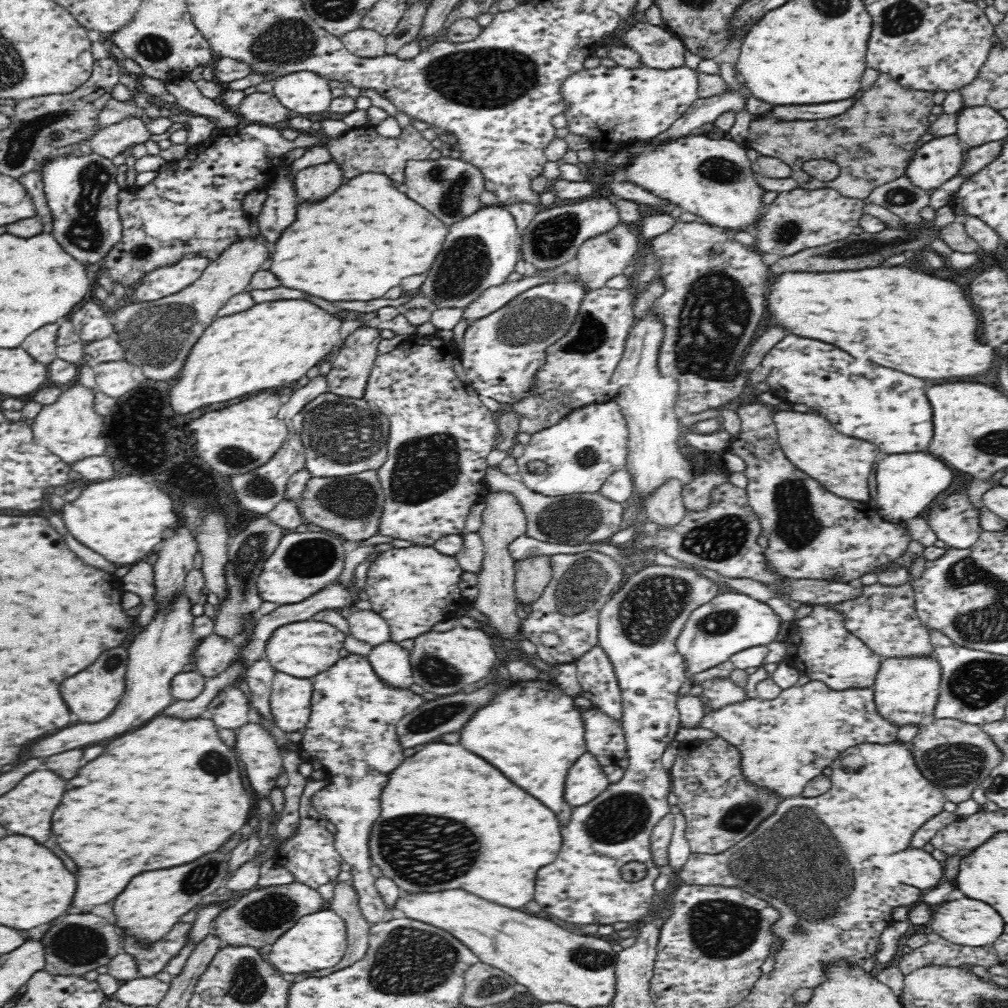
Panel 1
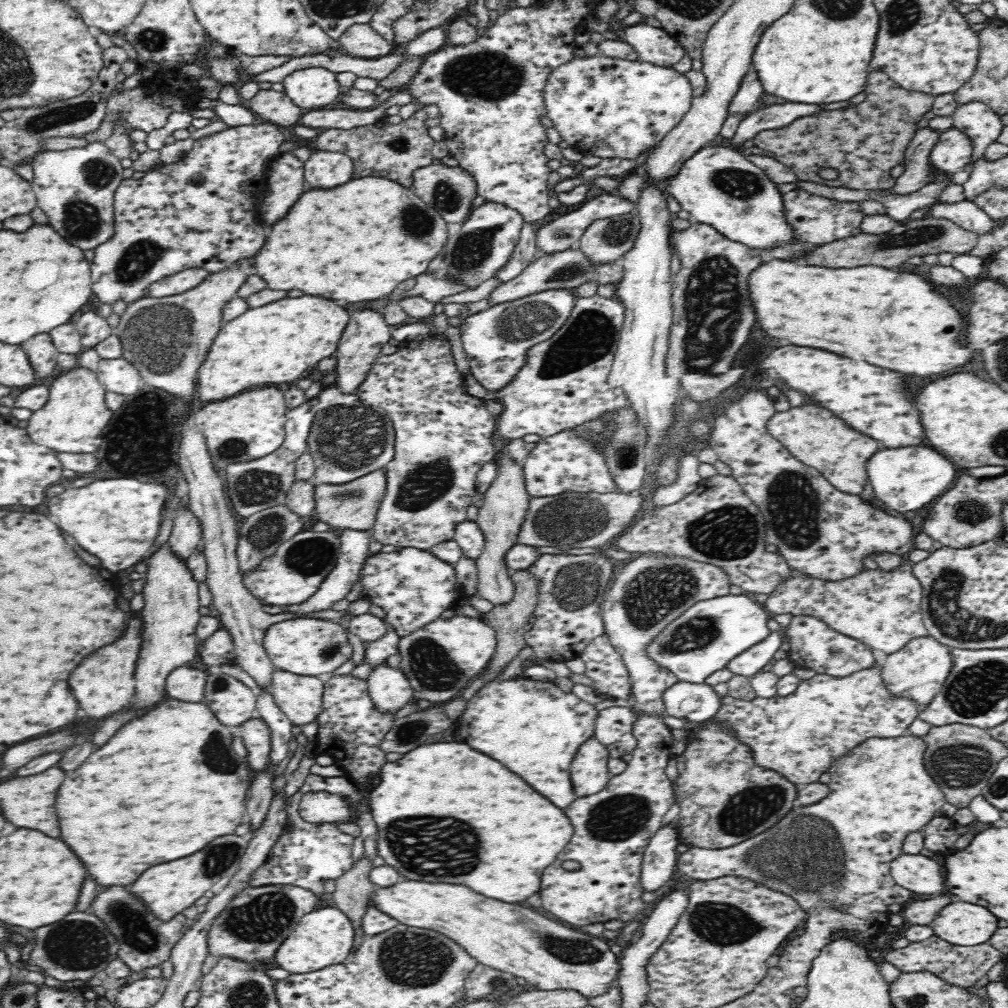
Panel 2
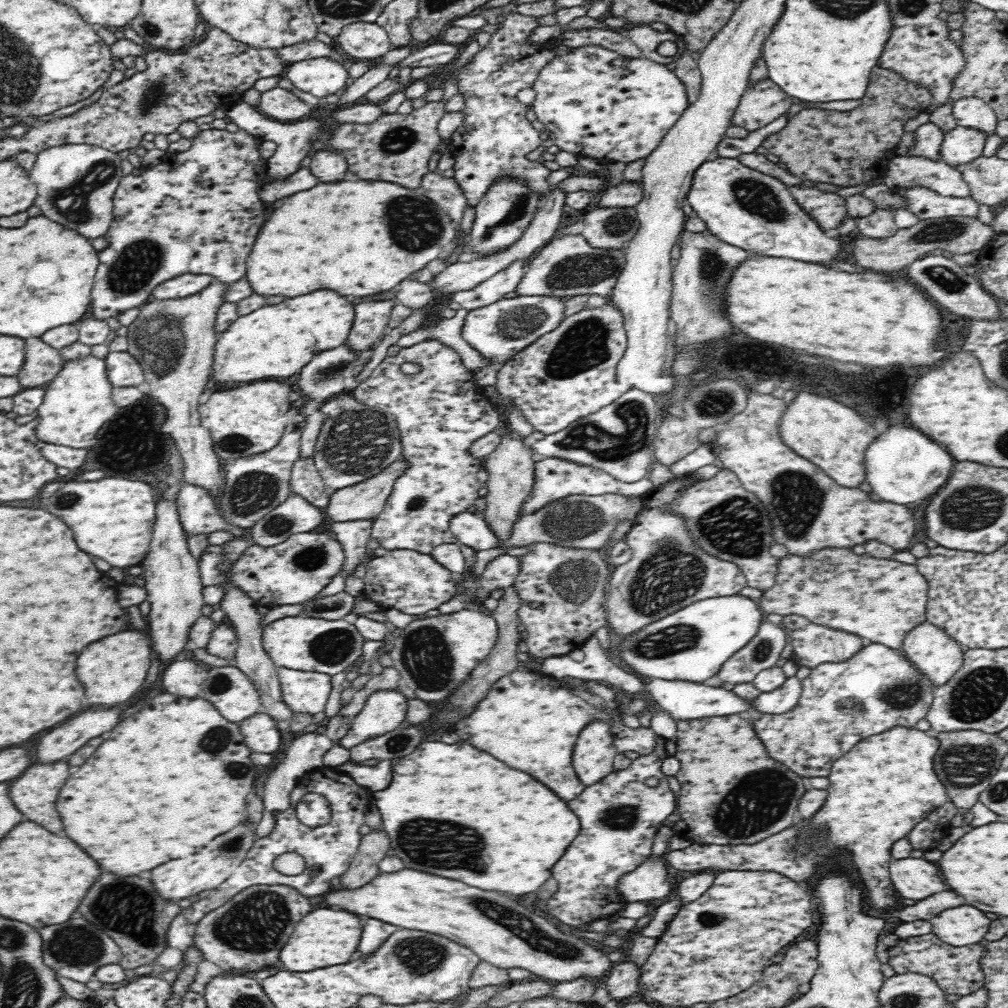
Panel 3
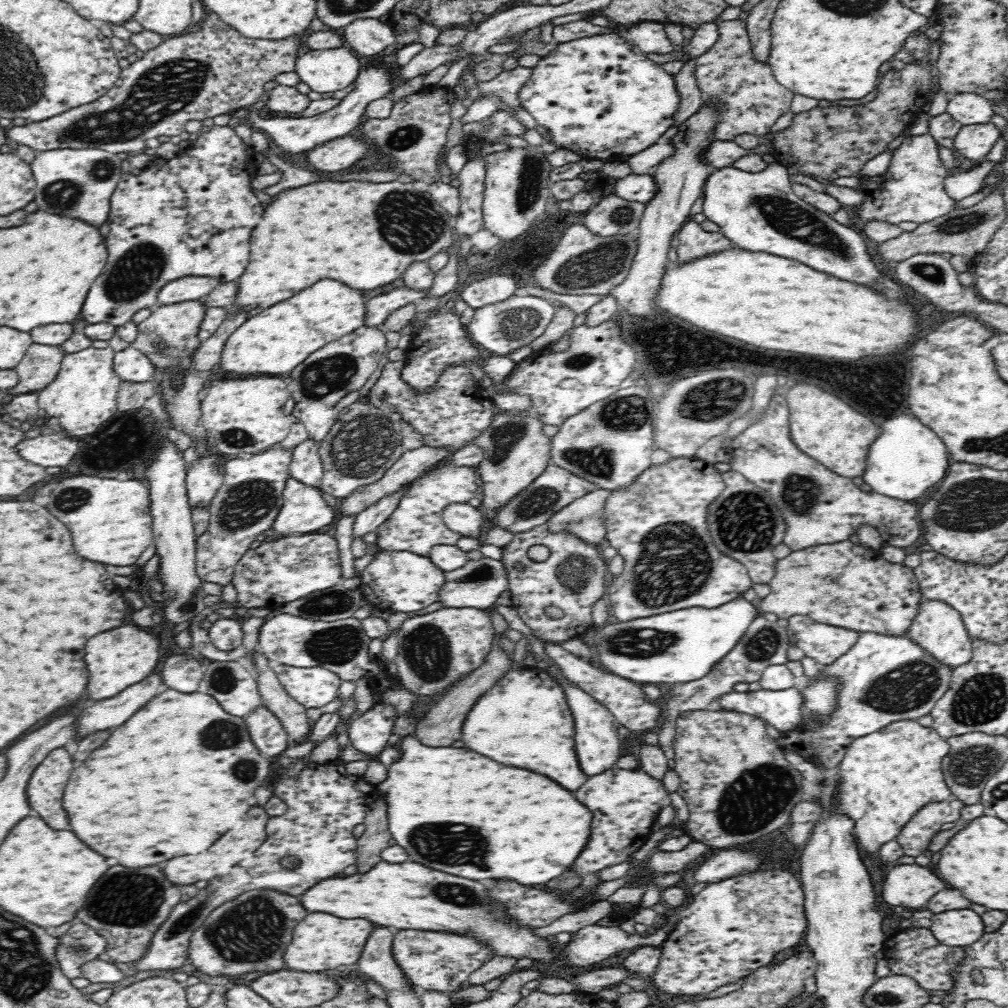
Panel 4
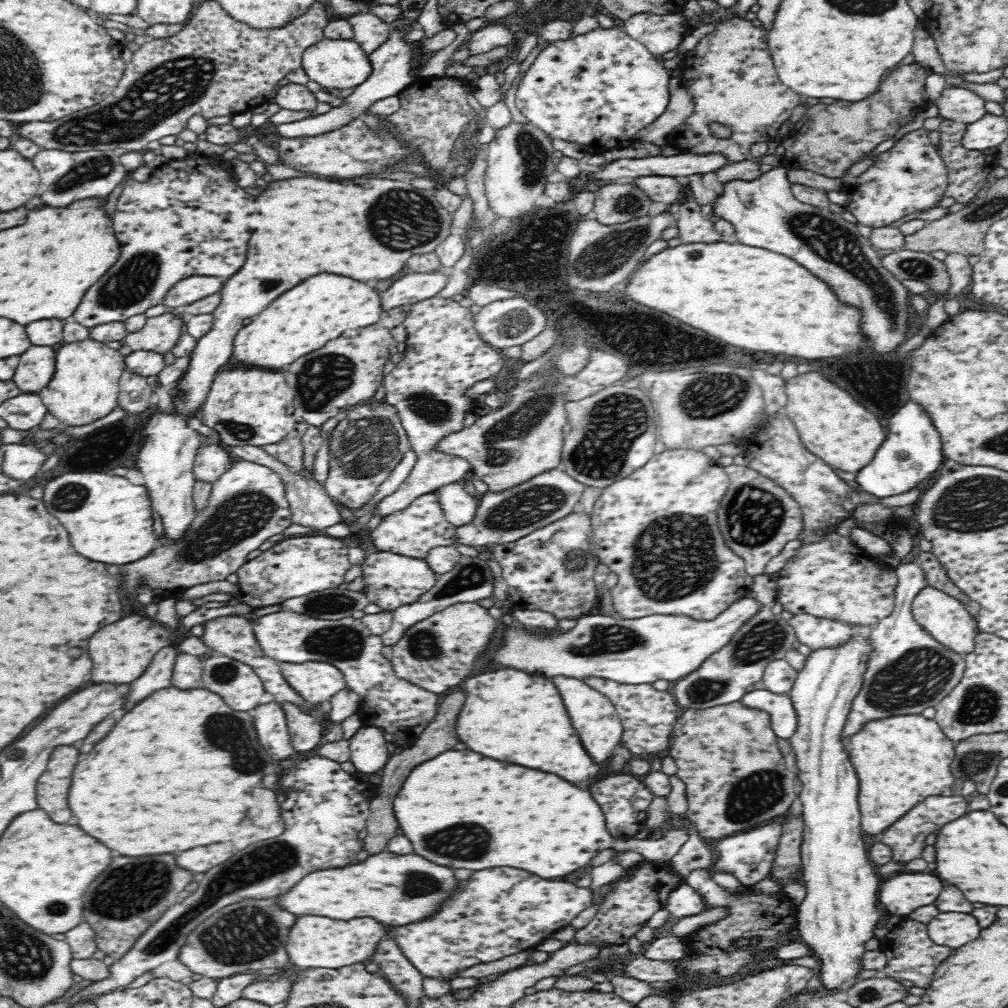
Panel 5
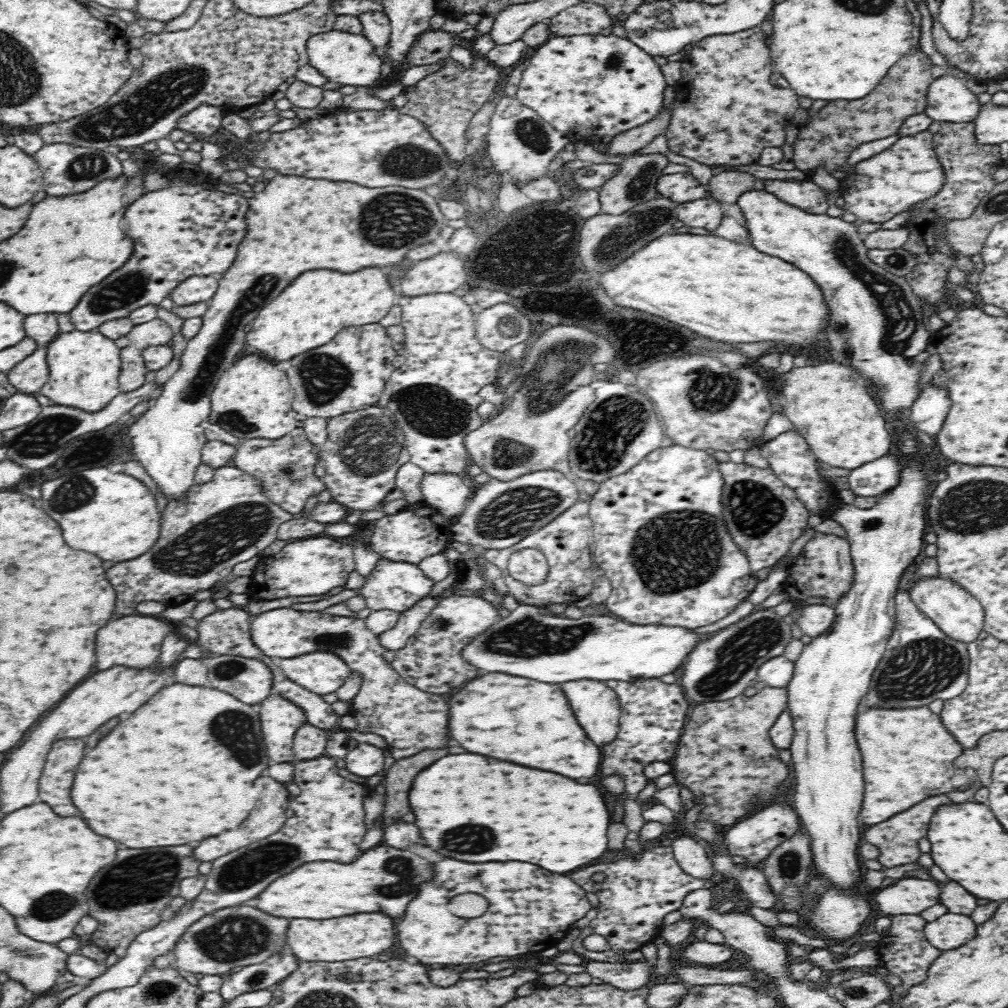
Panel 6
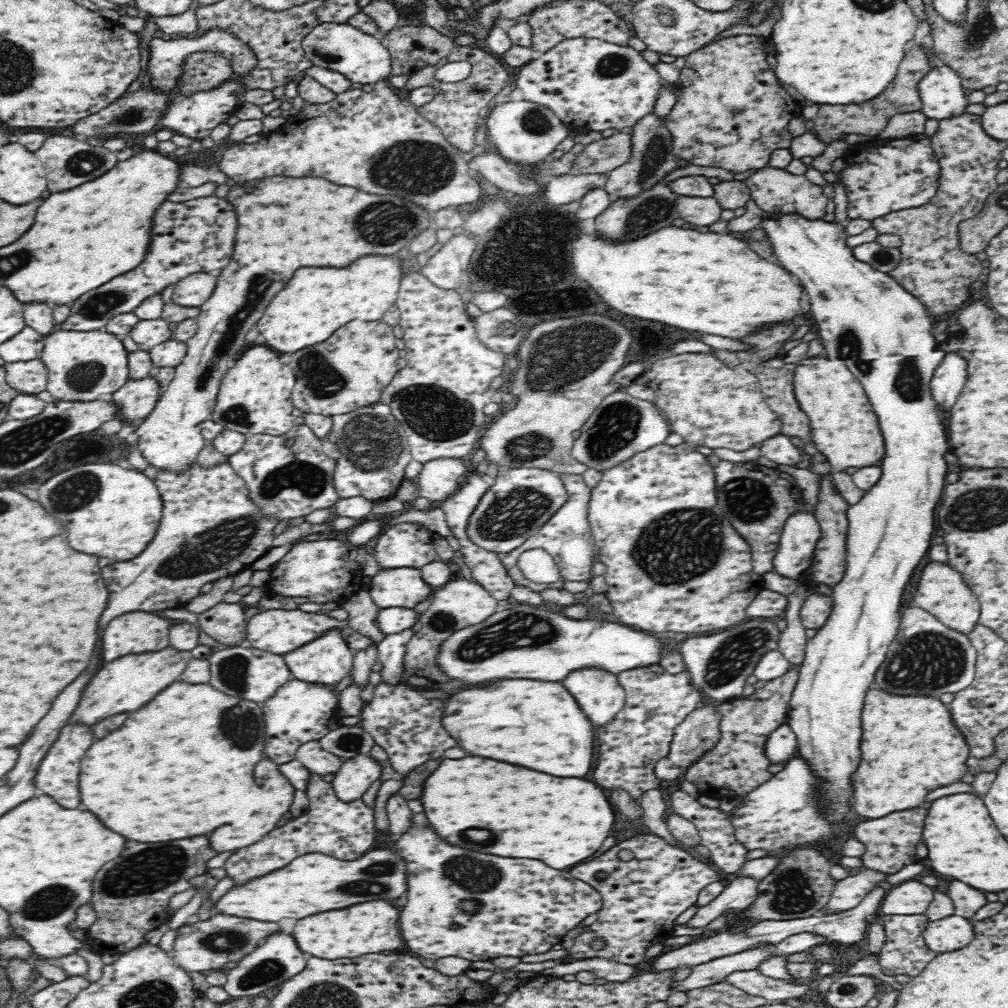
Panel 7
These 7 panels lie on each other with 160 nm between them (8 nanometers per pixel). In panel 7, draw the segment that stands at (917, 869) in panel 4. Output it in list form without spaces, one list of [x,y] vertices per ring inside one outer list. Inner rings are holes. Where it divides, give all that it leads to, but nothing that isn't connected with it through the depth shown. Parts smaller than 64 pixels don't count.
[[[914,879],[890,888],[881,901],[885,915],[925,914],[934,900],[934,888]]]

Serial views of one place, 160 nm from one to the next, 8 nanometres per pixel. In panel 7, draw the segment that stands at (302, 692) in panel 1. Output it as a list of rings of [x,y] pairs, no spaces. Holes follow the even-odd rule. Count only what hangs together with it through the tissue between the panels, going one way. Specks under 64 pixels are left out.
[[[330,628],[324,634],[320,634],[316,640],[306,642],[300,648],[290,650],[283,655],[293,678],[304,682],[321,682],[325,685],[336,684],[344,676],[348,676],[348,672],[353,669],[353,656],[354,650],[348,646],[339,628]]]

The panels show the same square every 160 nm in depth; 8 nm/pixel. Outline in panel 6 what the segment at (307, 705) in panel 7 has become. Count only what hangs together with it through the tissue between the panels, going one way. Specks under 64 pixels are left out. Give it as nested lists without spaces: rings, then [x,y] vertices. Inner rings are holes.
[[[281,694],[267,696],[258,706],[261,729],[263,732],[264,744],[266,745],[267,756],[270,763],[282,763],[295,761],[293,754],[293,738],[299,728],[308,723],[307,716],[303,708],[295,702],[290,702]]]

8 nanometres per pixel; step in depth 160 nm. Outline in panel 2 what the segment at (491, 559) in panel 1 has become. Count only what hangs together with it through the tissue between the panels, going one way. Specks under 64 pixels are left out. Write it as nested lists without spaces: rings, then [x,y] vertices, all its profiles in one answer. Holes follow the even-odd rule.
[[[500,452],[495,458],[496,478],[486,490],[483,505],[479,508],[477,523],[485,536],[485,547],[482,554],[476,558],[478,569],[477,596],[490,600],[492,604],[500,605],[510,602],[515,593],[510,572],[504,560],[506,552],[516,543],[524,514],[529,507],[530,495],[526,490],[523,465],[516,462],[506,452]]]

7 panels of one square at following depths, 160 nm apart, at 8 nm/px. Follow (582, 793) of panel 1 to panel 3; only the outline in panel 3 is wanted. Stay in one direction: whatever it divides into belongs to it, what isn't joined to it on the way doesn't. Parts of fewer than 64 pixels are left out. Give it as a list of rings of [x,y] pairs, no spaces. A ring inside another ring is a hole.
[[[592,718],[580,732],[574,748],[574,768],[582,784],[590,786],[615,771],[614,757],[619,753],[611,733],[611,722]]]

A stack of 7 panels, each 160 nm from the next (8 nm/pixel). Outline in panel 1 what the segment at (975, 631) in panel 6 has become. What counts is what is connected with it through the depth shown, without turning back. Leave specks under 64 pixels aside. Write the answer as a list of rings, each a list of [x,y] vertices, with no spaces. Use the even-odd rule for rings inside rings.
[[[933,654],[924,656],[896,656],[883,658],[873,684],[878,712],[898,726],[920,724],[922,718],[932,716],[938,702],[942,667]]]

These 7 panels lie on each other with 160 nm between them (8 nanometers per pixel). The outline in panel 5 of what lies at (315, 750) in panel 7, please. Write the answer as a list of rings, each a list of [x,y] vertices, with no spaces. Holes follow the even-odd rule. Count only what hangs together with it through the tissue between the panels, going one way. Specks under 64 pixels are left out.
[[[281,703],[285,710],[288,730],[295,752],[306,754],[314,751],[325,741],[322,736],[322,726],[312,715],[302,708],[290,703]]]

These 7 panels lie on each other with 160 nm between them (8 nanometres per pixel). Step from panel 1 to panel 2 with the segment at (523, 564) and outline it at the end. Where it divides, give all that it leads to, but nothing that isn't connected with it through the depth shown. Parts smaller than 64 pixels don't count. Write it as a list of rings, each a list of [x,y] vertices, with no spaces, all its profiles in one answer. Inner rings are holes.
[[[519,570],[511,575],[512,583],[514,583],[515,593],[512,600],[506,602],[506,604],[495,605],[491,611],[484,614],[484,621],[496,631],[497,645],[495,653],[490,658],[488,666],[486,666],[480,674],[478,679],[482,679],[484,684],[496,680],[502,674],[502,669],[516,658],[516,655],[522,648],[526,648],[527,644],[523,637],[524,626],[528,624],[528,618],[532,616],[534,608],[536,608],[536,602],[538,602],[539,584],[536,581],[536,577],[532,577],[532,573],[528,573],[528,570]]]

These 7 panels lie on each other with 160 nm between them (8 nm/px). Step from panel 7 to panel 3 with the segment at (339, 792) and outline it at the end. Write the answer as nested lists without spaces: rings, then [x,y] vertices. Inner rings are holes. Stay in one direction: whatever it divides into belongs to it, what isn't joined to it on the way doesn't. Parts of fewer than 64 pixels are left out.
[[[397,689],[375,692],[354,718],[347,735],[338,743],[352,747],[394,730],[405,720],[407,702],[408,698]],[[381,760],[375,766],[357,766],[350,761],[337,768],[349,775],[358,786],[366,786],[370,791],[382,790],[392,780],[390,760]]]

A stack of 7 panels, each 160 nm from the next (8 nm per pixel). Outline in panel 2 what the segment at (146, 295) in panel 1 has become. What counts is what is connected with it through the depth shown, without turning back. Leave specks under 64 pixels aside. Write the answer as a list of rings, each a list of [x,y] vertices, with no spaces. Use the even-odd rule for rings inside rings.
[[[191,268],[182,272],[164,277],[148,287],[148,297],[162,298],[176,296],[187,290],[196,288],[208,278],[209,272],[203,268]]]

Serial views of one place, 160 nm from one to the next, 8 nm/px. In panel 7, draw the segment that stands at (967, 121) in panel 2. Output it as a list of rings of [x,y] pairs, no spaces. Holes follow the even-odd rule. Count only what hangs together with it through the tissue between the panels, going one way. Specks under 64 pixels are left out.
[[[944,64],[932,67],[920,78],[918,94],[921,112],[936,120],[960,116],[968,105],[961,76]]]

